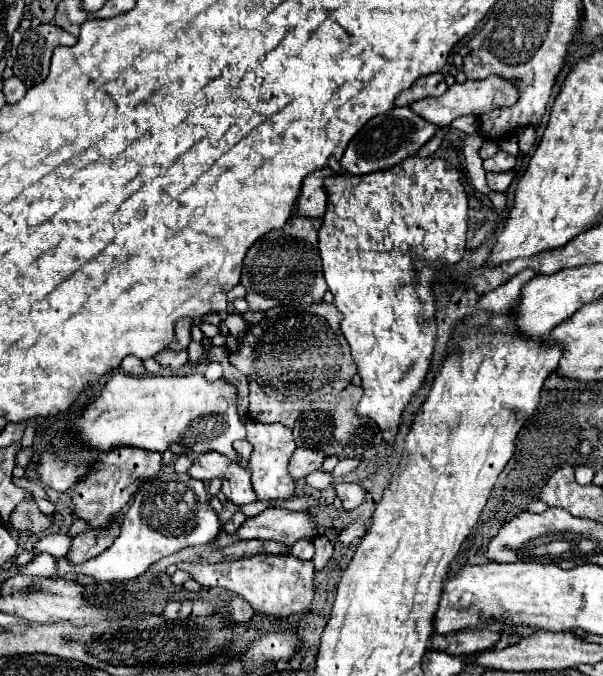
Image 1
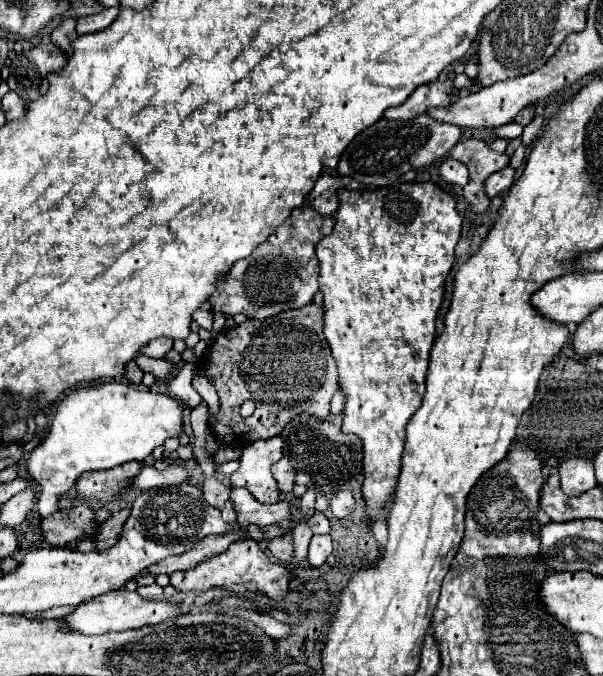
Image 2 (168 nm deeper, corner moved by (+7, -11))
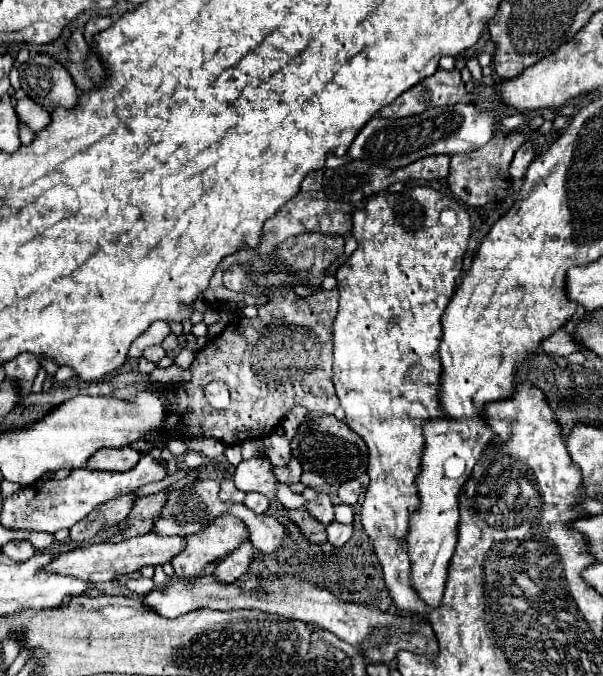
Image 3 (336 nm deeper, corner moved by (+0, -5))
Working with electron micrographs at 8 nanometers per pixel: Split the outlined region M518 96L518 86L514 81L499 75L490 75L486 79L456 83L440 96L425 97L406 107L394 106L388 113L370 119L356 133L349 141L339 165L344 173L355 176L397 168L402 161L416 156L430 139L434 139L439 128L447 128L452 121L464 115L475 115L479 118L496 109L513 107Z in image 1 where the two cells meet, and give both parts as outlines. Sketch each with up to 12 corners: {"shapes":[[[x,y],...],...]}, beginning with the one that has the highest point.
{"shapes":[[[499,75],[456,83],[409,107],[447,128],[464,115],[513,107],[518,86]],[[409,106],[373,117],[339,160],[355,176],[397,168],[439,125]]]}

